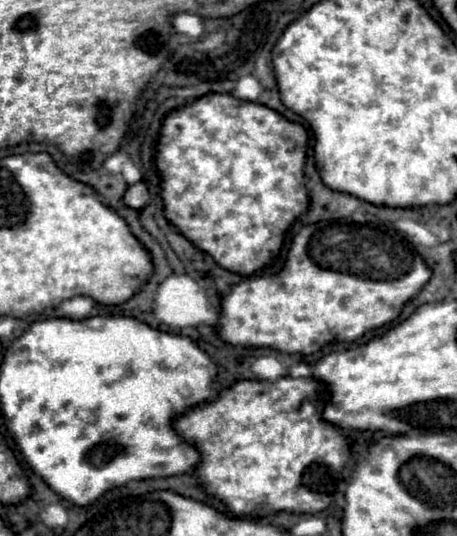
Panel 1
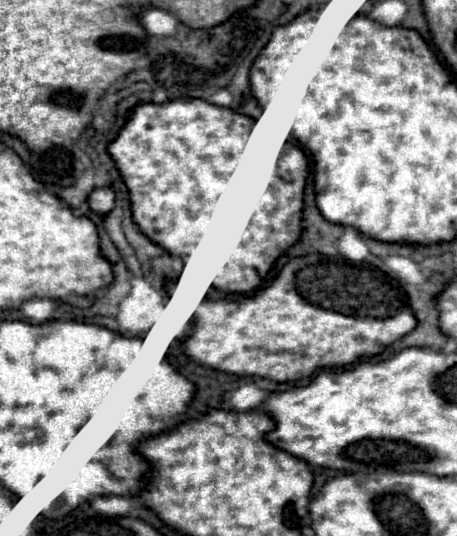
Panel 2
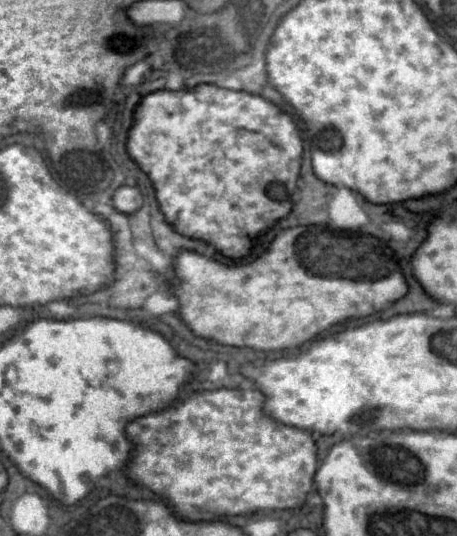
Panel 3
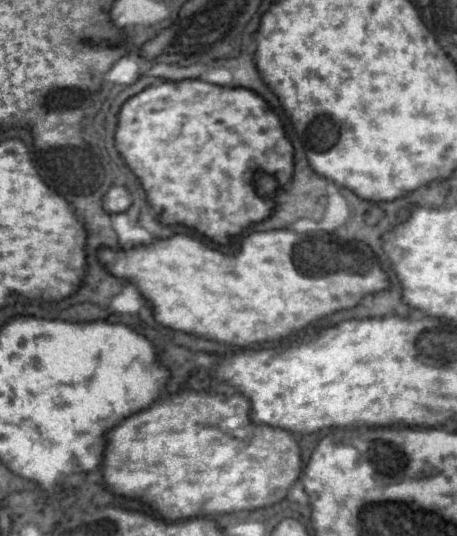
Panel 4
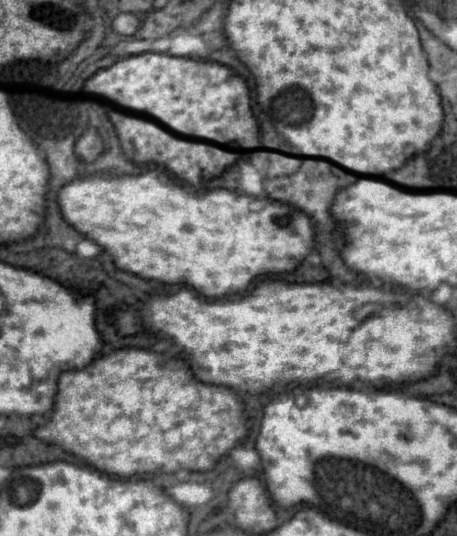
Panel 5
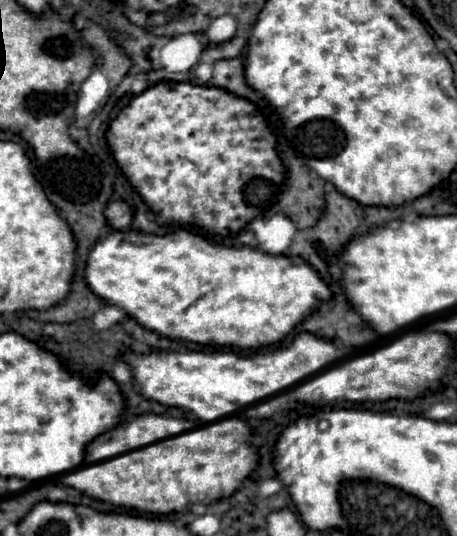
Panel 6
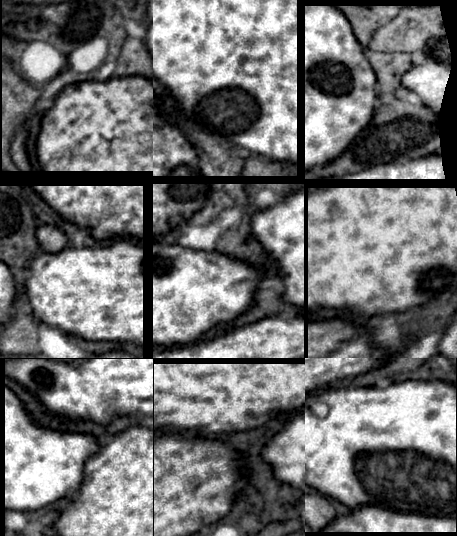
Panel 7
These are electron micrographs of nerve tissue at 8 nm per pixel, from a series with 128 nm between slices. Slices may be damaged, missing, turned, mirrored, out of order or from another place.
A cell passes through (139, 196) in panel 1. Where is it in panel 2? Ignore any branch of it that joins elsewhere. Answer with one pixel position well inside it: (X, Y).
(102, 200)

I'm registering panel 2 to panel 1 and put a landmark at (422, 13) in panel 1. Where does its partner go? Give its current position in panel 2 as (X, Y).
(435, 54)

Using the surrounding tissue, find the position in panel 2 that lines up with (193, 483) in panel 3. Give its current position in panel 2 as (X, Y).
(174, 509)

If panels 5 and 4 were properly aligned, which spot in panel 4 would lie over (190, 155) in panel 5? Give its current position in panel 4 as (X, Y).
(209, 204)

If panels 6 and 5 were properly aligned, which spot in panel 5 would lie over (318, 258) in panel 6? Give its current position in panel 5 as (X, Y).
(280, 206)

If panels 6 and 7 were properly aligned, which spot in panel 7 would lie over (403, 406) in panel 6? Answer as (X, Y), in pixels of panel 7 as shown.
(409, 374)

